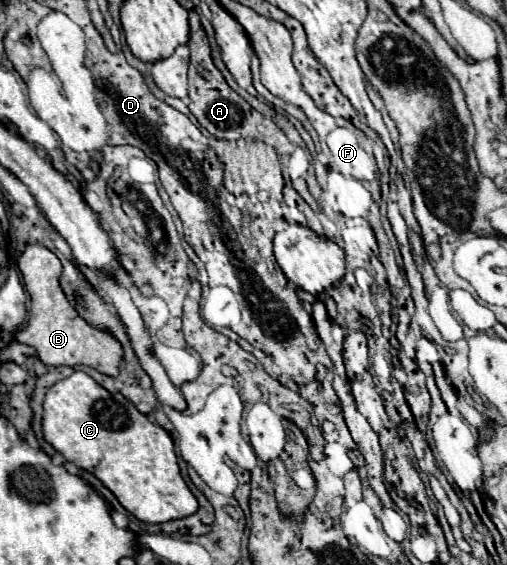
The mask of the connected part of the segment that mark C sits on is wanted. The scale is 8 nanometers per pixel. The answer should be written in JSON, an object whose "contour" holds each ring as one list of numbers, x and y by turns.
{"contour":[[74,372,46,392,42,406,44,440,68,462,94,474,140,522,160,524,198,510,198,500,180,476,170,434,140,414,120,392,110,394,88,374]]}

